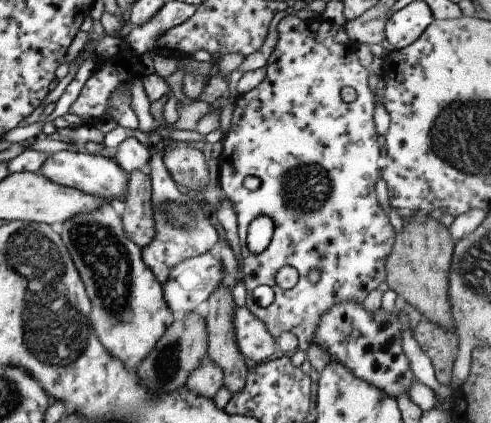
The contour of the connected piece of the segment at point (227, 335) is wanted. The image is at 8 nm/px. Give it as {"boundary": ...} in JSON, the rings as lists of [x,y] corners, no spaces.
{"boundary":[[[228,279],[220,284],[216,290],[206,299],[207,312],[205,317],[206,340],[207,340],[207,360],[212,360],[214,364],[223,372],[223,386],[230,392],[240,392],[244,388],[245,376],[247,372],[244,357],[240,354],[238,346],[234,340],[234,328],[232,328],[232,316],[234,316],[234,304],[232,300],[231,286]]]}

